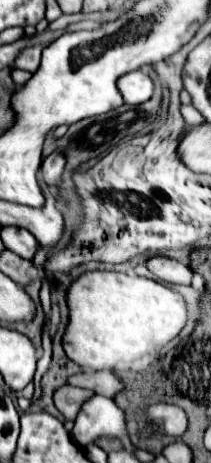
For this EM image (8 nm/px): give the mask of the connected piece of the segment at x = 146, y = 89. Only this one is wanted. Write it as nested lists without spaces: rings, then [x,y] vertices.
[[[138,70],[120,76],[120,80],[116,84],[118,84],[120,94],[122,94],[126,104],[142,104],[142,102],[146,102],[152,96],[152,88],[154,88],[150,76],[142,74]]]

